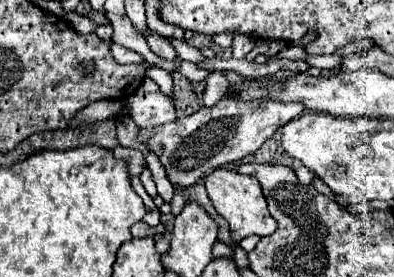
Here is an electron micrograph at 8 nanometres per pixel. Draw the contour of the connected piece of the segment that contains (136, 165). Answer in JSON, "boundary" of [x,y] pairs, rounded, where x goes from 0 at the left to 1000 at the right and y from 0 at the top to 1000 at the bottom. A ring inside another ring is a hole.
{"boundary":[[[299,523],[299,531],[289,538],[289,560],[294,560],[299,574],[325,581],[330,632],[355,632],[355,625],[365,617],[365,603],[371,603],[371,567],[365,567],[365,552],[350,545],[350,538],[340,538],[340,531],[310,531],[310,523]]]}

